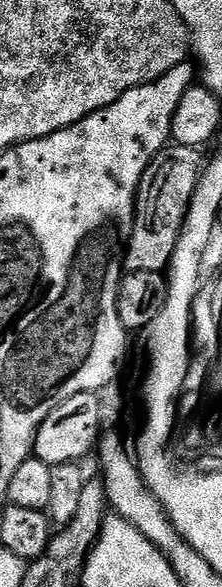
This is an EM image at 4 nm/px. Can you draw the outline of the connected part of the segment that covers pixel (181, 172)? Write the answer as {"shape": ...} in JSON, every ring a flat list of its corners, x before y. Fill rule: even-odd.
{"shape":[[167,145,147,165,138,186,138,199,134,202,134,228,130,230,124,247,126,271,165,272,170,258,180,241,186,214,194,202,194,196,204,175,203,152,197,147]]}

